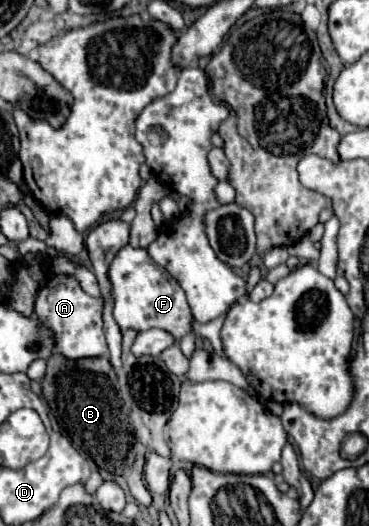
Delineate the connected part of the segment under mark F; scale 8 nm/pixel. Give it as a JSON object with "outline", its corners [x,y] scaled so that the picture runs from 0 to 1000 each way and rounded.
{"outline":[[[339,468],[317,479],[312,494],[301,498],[295,510],[295,529],[306,540],[306,567],[312,567],[312,586],[306,601],[328,627],[339,631],[344,624],[360,624],[371,631],[404,627],[404,624],[436,624],[480,643],[491,643],[523,627],[523,597],[512,589],[512,578],[501,570],[501,555],[485,544],[480,532],[469,532],[442,510],[431,510],[388,471],[360,471]]]}

